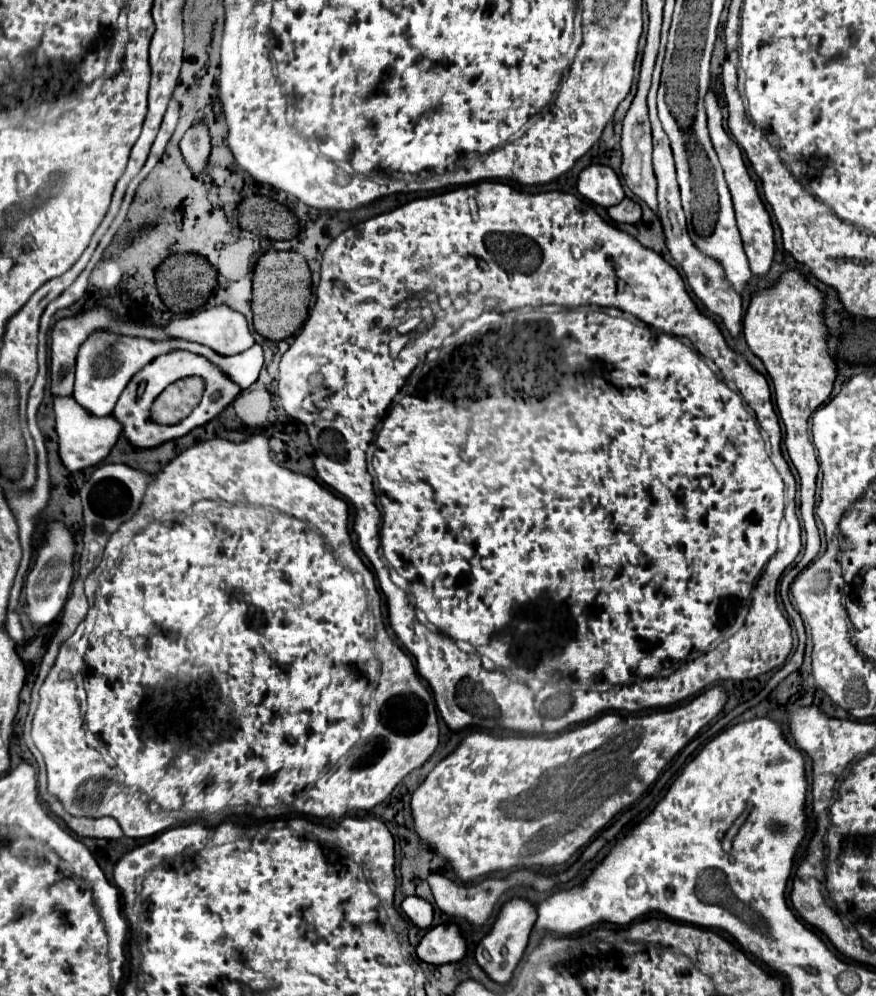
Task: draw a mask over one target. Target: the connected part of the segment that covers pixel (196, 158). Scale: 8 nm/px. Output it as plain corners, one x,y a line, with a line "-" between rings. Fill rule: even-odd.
193,124
181,140
181,152
183,152
189,168
193,172
201,172
209,158
209,152
211,152
209,130
203,124

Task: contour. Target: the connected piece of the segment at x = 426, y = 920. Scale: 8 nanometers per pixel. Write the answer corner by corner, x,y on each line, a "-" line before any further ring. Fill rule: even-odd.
407,896
401,902
401,910
407,914
407,918
417,926
417,928
429,928
433,920
433,908
427,900
419,896

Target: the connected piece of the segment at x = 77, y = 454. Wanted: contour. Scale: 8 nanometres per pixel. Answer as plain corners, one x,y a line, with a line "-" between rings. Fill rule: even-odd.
71,396
55,398
55,416
57,416
55,428
59,436
59,456
69,472
79,472
103,462
109,456
111,448
115,446
117,438
121,436
121,424
117,424
113,416
107,418
91,416
85,408
79,408
79,404
75,404

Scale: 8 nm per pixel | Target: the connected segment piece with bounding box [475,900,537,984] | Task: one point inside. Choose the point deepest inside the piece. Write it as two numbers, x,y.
498,953

